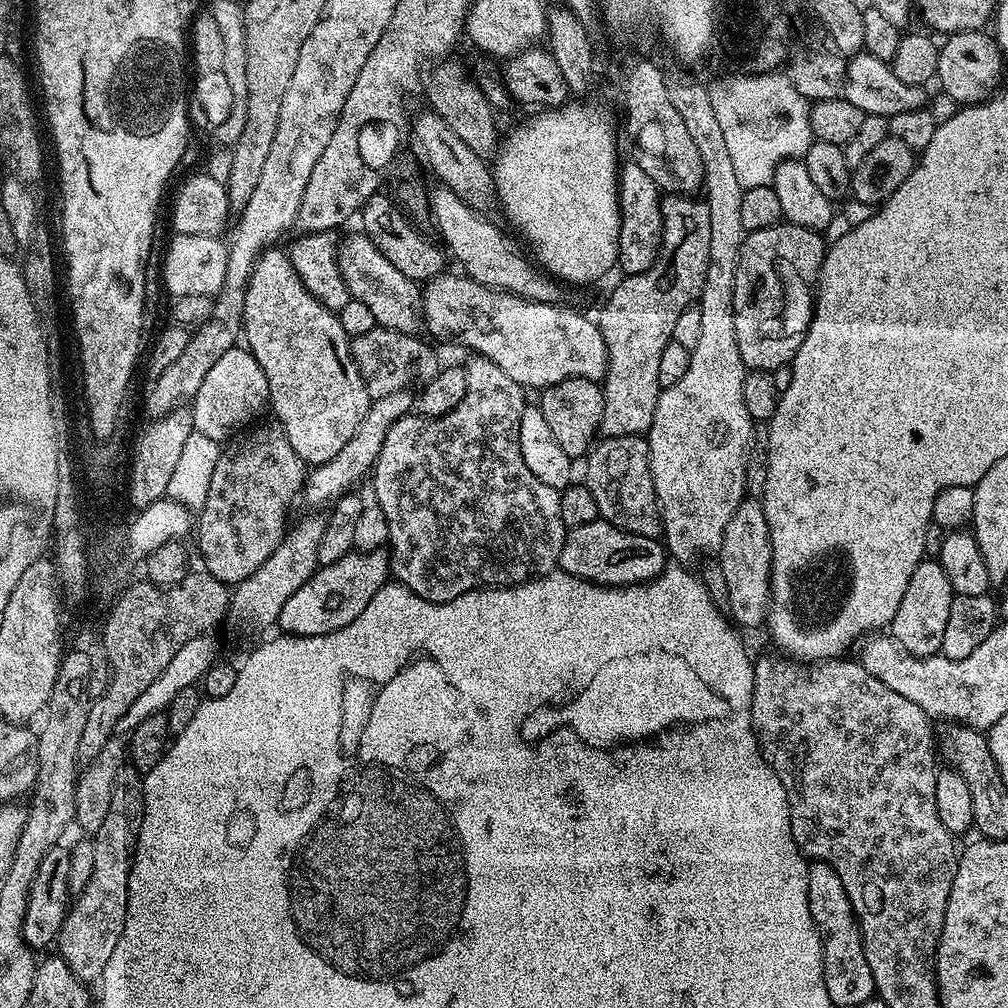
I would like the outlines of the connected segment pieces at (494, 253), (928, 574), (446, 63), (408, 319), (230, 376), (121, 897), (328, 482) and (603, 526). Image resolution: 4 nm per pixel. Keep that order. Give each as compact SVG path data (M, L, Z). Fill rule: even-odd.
M443 186L431 189L431 212L432 220L440 231L439 239L447 248L451 259L453 256L460 263L459 271L463 275L479 284L486 284L489 288L521 296L524 300L533 300L539 304L559 305L561 303L561 285L555 279L545 275L527 255L524 257L515 242L498 225L491 224L488 218L474 211L470 206L466 206L466 202L462 202L462 198L454 194L454 190Z
M925 558L914 570L902 602L898 602L898 614L894 614L890 625L890 635L911 656L935 656L942 646L942 634L946 634L946 621L950 619L950 606L953 598L950 578L942 570L939 559Z
M445 58L431 69L426 80L426 96L431 111L437 112L442 118L446 118L454 134L474 150L474 154L488 158L497 151L498 136L496 140L496 116L497 113L492 107L492 103L486 98L486 94L481 90L479 83L468 77L468 72L453 58Z
M356 230L345 240L339 241L336 249L338 270L342 274L342 282L346 282L346 290L351 299L363 302L374 314L377 325L395 332L405 332L408 336L417 335L422 328L422 292L417 281L406 278L378 251L378 246L370 242L363 231Z
M247 347L231 348L222 354L222 358L218 358L218 362L214 362L214 366L210 366L190 407L195 431L206 434L206 438L211 440L227 441L245 431L253 422L259 421L259 416L266 412L269 407L268 379Z
M131 766L118 770L118 779L114 782L114 795L110 797L110 810L102 821L102 826L94 834L94 874L90 874L90 882L86 882L86 890L71 903L68 916L60 927L60 934L54 944L58 954L74 970L76 977L83 984L95 985L100 975L106 970L106 962L110 962L110 954L114 954L114 946L118 946L118 938L122 938L122 930L126 922L126 902L128 901L128 879L132 869L132 855L136 852L136 839L142 826L144 813L144 781L141 773Z
M405 390L398 394L386 394L386 398L378 398L371 401L368 405L366 418L358 426L358 430L354 432L349 442L338 450L337 454L330 462L315 465L306 475L304 480L304 491L302 493L303 500L305 499L312 506L322 506L335 503L341 496L347 495L353 488L354 484L358 483L363 477L364 479L371 473L373 465L378 458L378 450L382 448L382 442L386 438L386 434L390 430L390 426L394 426L394 422L398 422L398 418L409 415L414 408L414 396L411 391Z
M598 519L565 531L558 568L571 576L589 580L591 584L618 588L653 580L666 567L664 556L666 560L666 548L659 539L623 532L608 521Z

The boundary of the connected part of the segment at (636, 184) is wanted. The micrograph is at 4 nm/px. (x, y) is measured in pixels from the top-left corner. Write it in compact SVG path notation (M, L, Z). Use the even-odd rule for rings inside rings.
M635 162L621 167L618 172L620 186L620 233L618 234L618 268L624 276L642 274L650 270L650 266L656 261L660 253L660 235L662 226L662 210L660 202L662 193L654 178L642 170Z

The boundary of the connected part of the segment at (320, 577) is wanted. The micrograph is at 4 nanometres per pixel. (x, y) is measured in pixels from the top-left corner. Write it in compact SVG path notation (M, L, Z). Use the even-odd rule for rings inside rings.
M387 551L379 552L347 552L338 562L325 564L317 568L311 576L282 606L282 614L278 621L281 633L289 636L321 636L334 634L334 630L342 630L366 610L366 605L382 586L390 580L390 556Z

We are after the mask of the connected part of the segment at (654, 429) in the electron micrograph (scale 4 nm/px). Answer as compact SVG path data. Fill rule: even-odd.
M684 72L678 73L677 76L669 75L667 82L670 102L674 102L674 110L678 110L678 115L682 117L682 122L690 134L690 139L694 141L694 146L697 147L698 154L702 157L702 166L704 167L702 196L703 199L708 201L708 209L710 210L710 262L706 266L706 278L704 279L704 285L700 291L700 299L698 301L702 310L702 327L698 329L698 346L690 349L690 366L686 366L686 374L682 374L682 378L678 378L678 382L674 382L674 386L661 391L658 402L654 406L654 422L648 427L646 433L648 457L650 458L650 474L654 482L656 501L660 507L662 540L666 545L667 551L670 553L671 559L673 556L676 559L673 561L688 566L691 565L691 560L698 559L697 561L699 561L701 558L708 558L713 554L719 553L722 534L726 530L726 522L730 522L730 518L734 518L734 510L738 510L738 506L746 498L744 490L746 486L746 462L748 461L748 445L752 442L754 421L752 415L746 410L746 398L742 398L742 382L744 381L746 369L742 362L742 354L738 354L738 338L734 334L734 274L738 270L738 254L740 253L740 247L744 245L746 233L742 230L741 221L741 203L744 188L738 182L738 177L734 175L734 165L730 159L722 129L718 126L718 118L714 115L714 106L710 102L710 94L707 87L703 83L700 85L694 77L687 76Z

